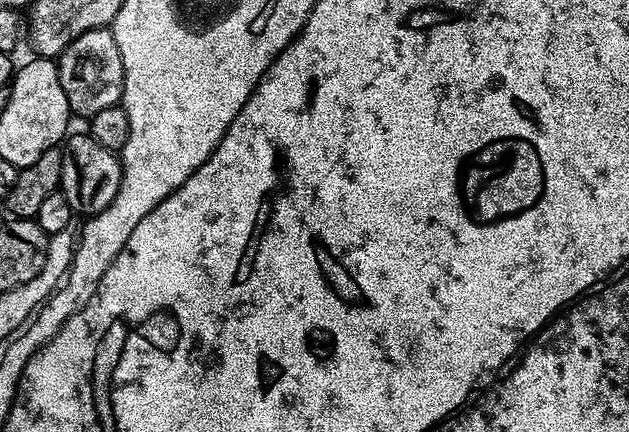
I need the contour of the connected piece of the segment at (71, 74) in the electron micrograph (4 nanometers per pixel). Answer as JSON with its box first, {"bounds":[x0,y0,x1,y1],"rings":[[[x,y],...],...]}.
{"bounds":[56,27,124,118],"rings":[[[111,27],[88,30],[86,34],[74,38],[74,42],[70,42],[70,46],[60,53],[56,69],[58,82],[62,82],[62,90],[66,90],[68,110],[73,117],[95,118],[100,112],[121,103],[124,95],[124,67]]]}

